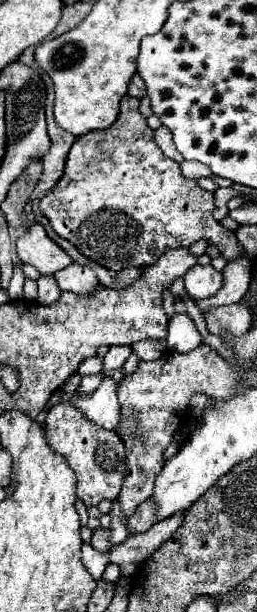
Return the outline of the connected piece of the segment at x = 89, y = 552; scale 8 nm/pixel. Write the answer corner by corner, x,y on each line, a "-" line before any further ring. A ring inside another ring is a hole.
84,543
82,545
82,563
86,565
86,569
90,571
90,575
94,579
102,579
104,567
110,563
110,559
108,559
108,553
100,553
90,543

